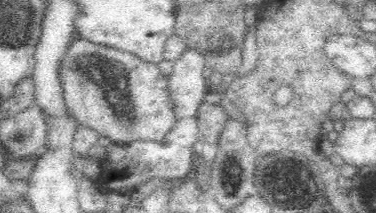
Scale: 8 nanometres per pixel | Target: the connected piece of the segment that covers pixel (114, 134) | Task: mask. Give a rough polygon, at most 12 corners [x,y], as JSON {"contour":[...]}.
{"contour":[[81,39],[57,63],[67,113],[113,145],[175,123],[157,65]]}

